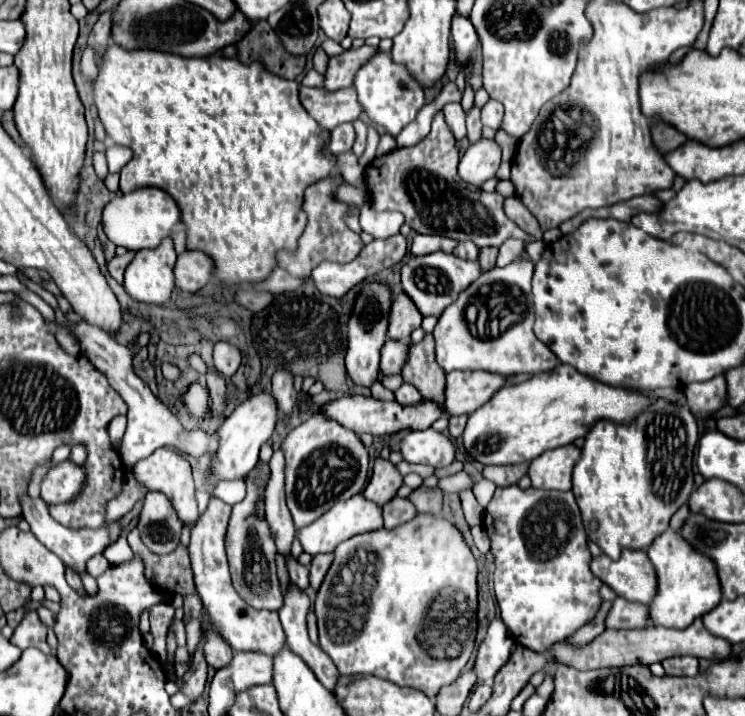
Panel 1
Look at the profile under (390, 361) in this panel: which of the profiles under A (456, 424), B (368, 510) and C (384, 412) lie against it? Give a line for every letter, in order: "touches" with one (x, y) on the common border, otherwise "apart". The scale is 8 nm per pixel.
A: apart
B: apart
C: apart

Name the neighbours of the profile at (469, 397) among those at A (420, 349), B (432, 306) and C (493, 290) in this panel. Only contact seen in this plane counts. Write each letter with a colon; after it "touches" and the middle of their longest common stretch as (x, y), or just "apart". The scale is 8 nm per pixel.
A: touches (444, 391)
B: apart
C: touches (479, 369)

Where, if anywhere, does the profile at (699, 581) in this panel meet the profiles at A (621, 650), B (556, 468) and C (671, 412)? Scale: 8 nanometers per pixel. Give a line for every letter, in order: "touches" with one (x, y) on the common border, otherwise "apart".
A: touches (674, 627)
B: apart
C: touches (656, 537)

